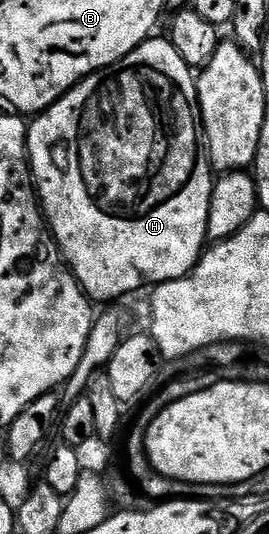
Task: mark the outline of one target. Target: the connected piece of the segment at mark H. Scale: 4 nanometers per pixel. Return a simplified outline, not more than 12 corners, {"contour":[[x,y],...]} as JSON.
{"contour":[[152,36],[28,125],[96,303],[195,269],[213,167]]}

